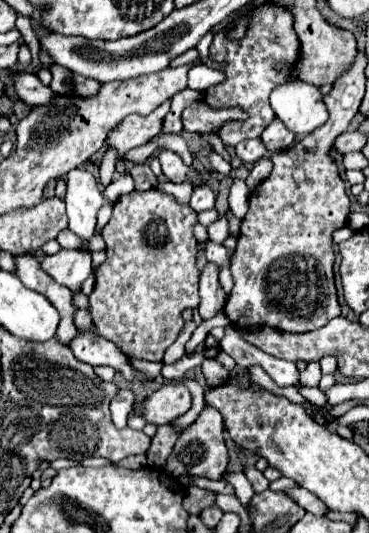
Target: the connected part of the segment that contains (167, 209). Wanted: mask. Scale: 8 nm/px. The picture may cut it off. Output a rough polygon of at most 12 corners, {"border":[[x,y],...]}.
{"border":[[118,197],[96,331],[162,361],[198,307],[190,205]]}

